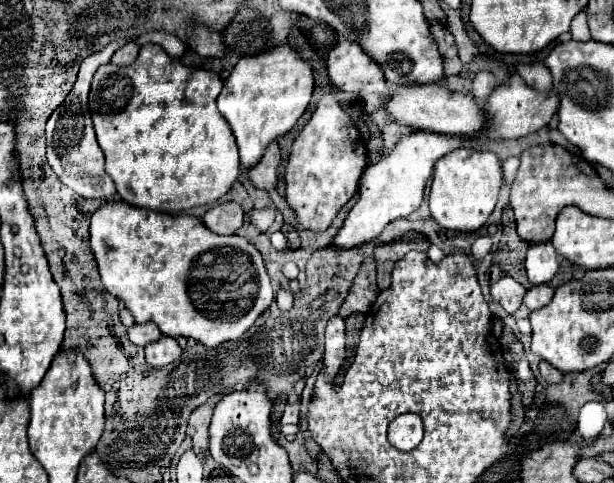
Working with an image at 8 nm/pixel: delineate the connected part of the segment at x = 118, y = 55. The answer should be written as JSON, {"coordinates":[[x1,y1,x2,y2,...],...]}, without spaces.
{"coordinates":[[126,43,124,47,120,47,114,55,112,55,112,63,114,65,130,65,136,61,140,53,140,47,136,43]]}

